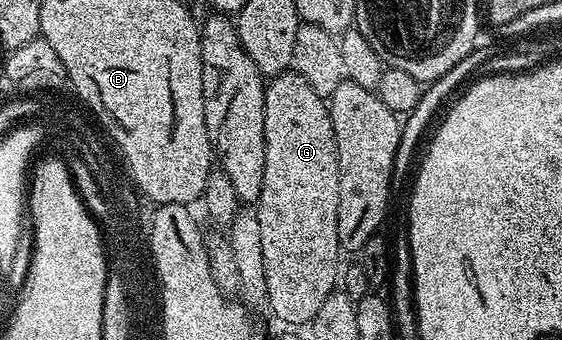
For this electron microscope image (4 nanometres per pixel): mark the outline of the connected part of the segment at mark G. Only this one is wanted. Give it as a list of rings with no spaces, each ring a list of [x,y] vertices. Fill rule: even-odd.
[[[290,69],[272,76],[268,80],[265,89],[265,164],[263,165],[263,181],[261,192],[255,204],[255,212],[259,221],[260,240],[263,247],[263,269],[266,271],[268,310],[274,311],[285,323],[312,324],[315,313],[319,313],[319,305],[327,299],[330,293],[339,283],[339,263],[337,267],[337,255],[342,254],[339,245],[339,233],[337,232],[337,210],[339,209],[339,161],[337,160],[337,146],[335,145],[335,133],[331,125],[331,117],[326,100],[311,89],[309,82],[296,70]]]

